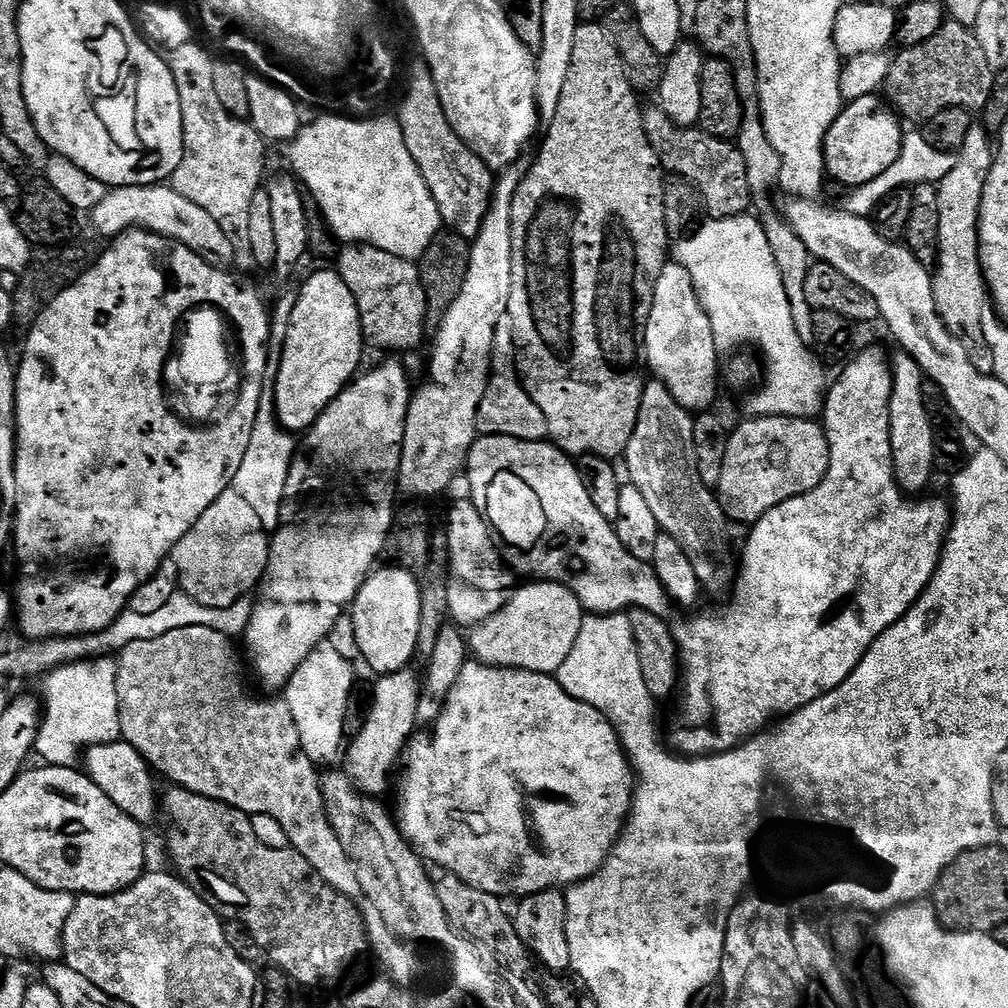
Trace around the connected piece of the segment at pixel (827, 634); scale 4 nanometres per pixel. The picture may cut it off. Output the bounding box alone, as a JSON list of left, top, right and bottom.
[670,348,953,758]

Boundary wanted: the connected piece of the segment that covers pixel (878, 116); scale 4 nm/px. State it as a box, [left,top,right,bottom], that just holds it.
[824,95,904,188]

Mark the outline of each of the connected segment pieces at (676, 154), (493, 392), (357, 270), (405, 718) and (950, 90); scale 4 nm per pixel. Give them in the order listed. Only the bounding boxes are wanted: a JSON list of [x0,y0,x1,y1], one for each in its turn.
[[666,126,754,217],[476,318,549,440],[335,244,426,354],[346,670,422,798],[883,19,996,122]]

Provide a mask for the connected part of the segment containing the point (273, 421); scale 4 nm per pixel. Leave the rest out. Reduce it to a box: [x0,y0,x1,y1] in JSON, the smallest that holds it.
[232,386,298,532]

